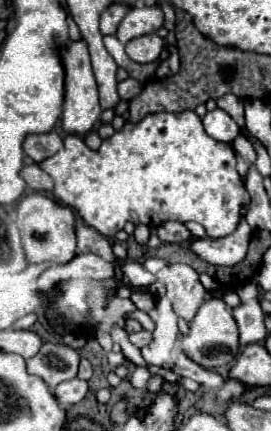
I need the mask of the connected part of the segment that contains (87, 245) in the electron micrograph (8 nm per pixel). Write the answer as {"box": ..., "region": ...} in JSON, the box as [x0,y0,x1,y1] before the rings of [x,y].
{"box":[75,225,119,263],"region":[[[79,225],[75,229],[75,233],[77,233],[77,251],[79,253],[97,253],[105,261],[111,261],[111,263],[119,261],[115,257],[115,253],[111,251],[109,241],[101,233],[97,233],[95,229],[91,229],[87,225]]]}

